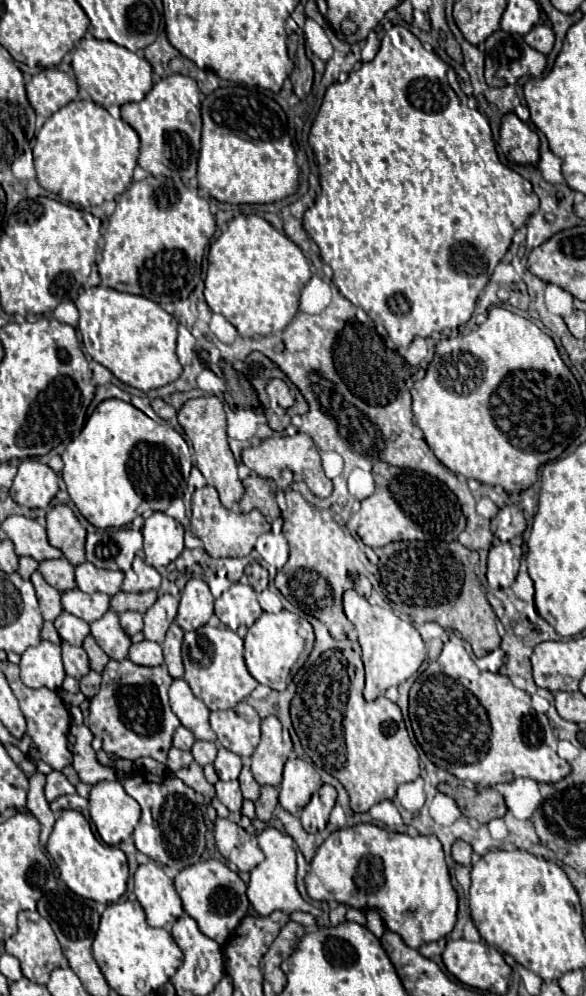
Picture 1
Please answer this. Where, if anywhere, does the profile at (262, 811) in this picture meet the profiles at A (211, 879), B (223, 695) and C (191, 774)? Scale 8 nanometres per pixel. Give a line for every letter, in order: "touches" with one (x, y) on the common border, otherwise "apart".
A: apart
B: apart
C: apart

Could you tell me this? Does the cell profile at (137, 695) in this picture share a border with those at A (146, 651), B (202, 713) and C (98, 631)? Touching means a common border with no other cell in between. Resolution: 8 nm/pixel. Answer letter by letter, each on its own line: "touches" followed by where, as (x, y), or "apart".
A: touches (143, 665)
B: touches (170, 706)
C: touches (118, 660)

